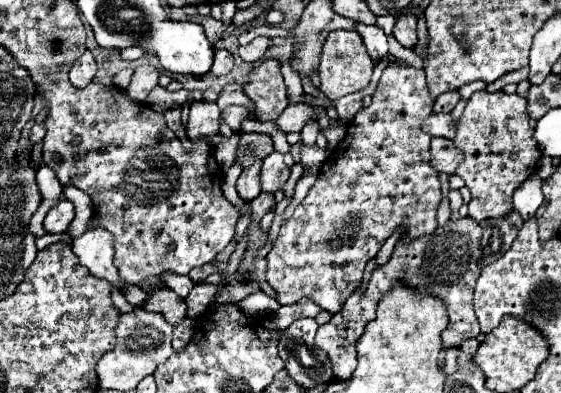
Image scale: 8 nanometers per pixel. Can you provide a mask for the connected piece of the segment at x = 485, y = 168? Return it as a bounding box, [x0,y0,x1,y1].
[454,92,540,222]

